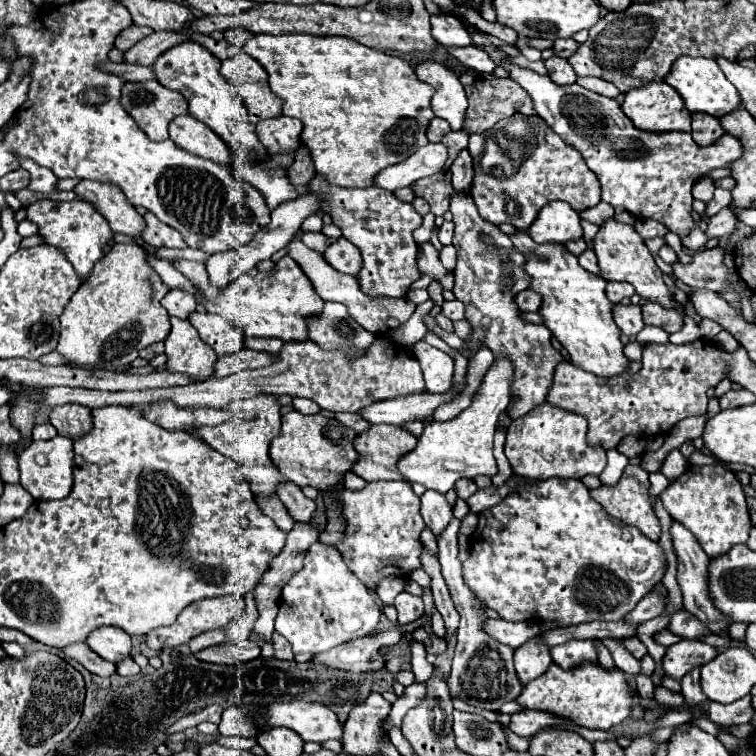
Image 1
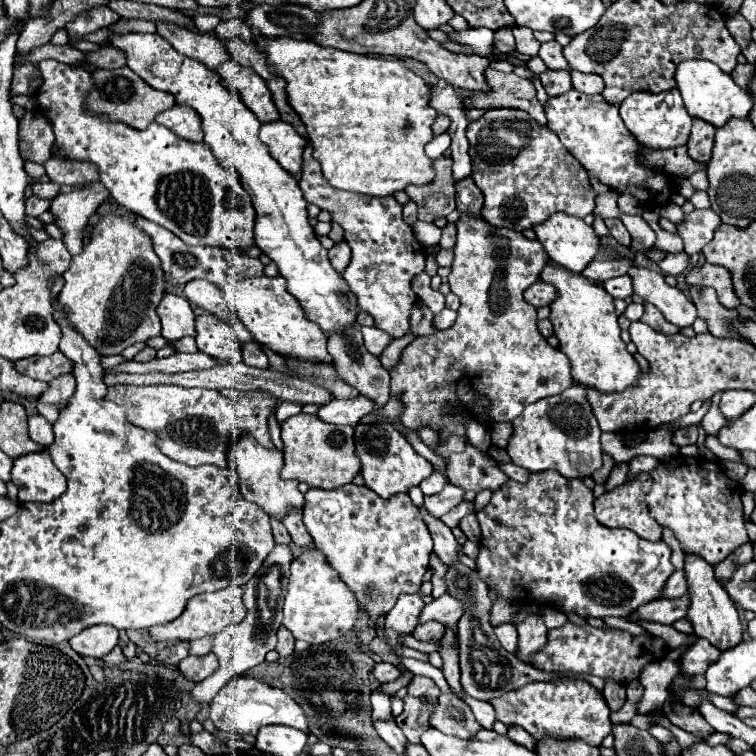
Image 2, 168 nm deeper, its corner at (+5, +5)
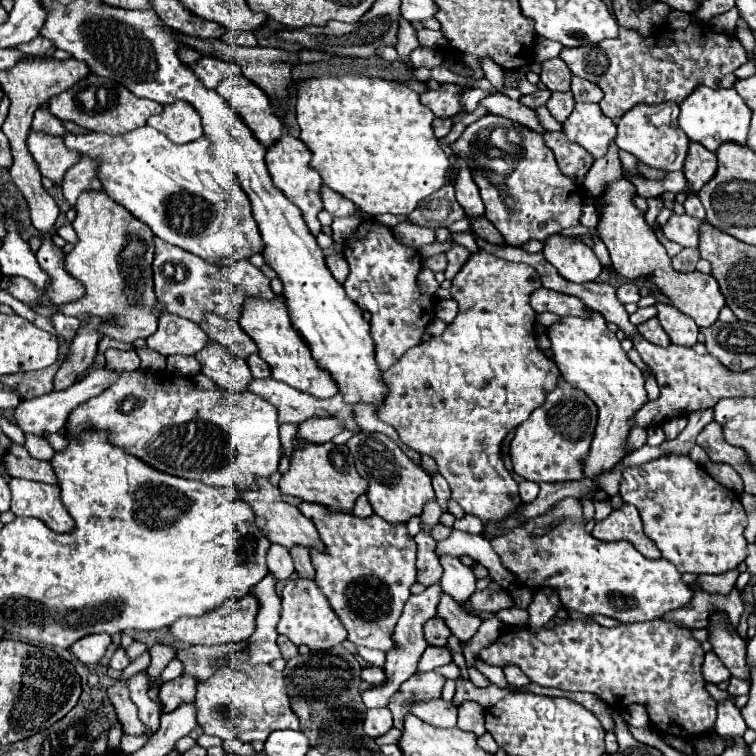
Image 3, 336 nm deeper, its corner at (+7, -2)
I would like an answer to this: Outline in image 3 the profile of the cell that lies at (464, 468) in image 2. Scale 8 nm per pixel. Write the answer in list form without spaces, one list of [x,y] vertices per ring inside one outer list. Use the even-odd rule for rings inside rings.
[[[484,249],[470,253],[450,287],[452,299],[458,303],[456,319],[442,335],[412,347],[382,373],[388,395],[384,403],[380,403],[378,417],[392,425],[410,449],[436,459],[438,473],[452,489],[452,499],[458,501],[466,513],[480,517],[482,523],[500,521],[522,503],[518,483],[500,459],[500,443],[512,427],[524,423],[530,413],[544,403],[546,395],[554,391],[560,381],[560,369],[538,349],[534,337],[536,311],[530,307],[528,297],[538,287],[542,287],[542,283],[534,267],[504,261]]]

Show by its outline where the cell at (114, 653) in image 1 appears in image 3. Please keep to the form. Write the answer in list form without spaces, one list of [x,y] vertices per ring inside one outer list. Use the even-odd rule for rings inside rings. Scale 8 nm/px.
[[[100,633],[100,635],[86,635],[84,639],[78,639],[76,643],[72,643],[70,651],[86,665],[96,665],[102,655],[106,653],[108,645],[112,643],[112,637],[108,633]]]

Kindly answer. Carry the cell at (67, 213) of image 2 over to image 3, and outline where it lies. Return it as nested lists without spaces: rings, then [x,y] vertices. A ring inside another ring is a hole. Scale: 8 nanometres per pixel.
[[[82,155],[82,161],[76,163],[64,175],[62,193],[64,193],[64,199],[70,207],[76,205],[76,199],[84,191],[100,191],[100,189],[102,189],[102,185],[100,185],[98,175],[96,175],[96,161],[90,161],[90,157],[86,157],[86,155]]]

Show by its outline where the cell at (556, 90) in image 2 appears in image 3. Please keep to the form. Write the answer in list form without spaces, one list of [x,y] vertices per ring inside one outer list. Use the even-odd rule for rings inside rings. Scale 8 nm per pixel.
[[[554,91],[552,95],[550,95],[550,99],[548,99],[548,111],[550,111],[550,115],[556,119],[556,121],[564,121],[564,119],[568,119],[568,115],[570,115],[570,111],[574,109],[574,99],[572,99],[572,93],[570,91],[566,91],[566,93],[560,93],[560,91]]]

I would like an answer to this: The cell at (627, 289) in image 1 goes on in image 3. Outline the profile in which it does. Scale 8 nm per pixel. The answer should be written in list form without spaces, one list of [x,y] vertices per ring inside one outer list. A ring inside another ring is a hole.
[[[628,281],[628,283],[624,283],[624,285],[620,285],[618,289],[616,289],[616,297],[620,299],[620,303],[638,303],[640,301],[640,289],[638,289],[638,285],[636,283],[632,283],[632,281]]]

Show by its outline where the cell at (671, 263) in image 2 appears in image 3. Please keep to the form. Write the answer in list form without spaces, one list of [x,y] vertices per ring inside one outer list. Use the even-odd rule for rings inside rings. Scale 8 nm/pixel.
[[[682,249],[674,259],[672,259],[672,267],[680,273],[690,273],[696,271],[696,263],[698,263],[700,255],[698,249]]]

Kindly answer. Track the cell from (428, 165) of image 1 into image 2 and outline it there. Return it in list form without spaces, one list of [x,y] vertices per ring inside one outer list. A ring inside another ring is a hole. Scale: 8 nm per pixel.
[[[440,134],[440,136],[434,138],[434,142],[430,142],[430,144],[426,146],[426,154],[436,160],[436,158],[442,156],[448,148],[450,148],[450,134],[448,134],[448,136],[446,136],[446,134]]]

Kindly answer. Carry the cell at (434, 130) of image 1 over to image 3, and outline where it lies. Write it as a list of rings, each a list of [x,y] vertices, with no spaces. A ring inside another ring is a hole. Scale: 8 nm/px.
[[[434,119],[432,127],[434,127],[434,135],[440,139],[440,137],[444,137],[444,135],[450,133],[450,129],[452,129],[452,119]]]

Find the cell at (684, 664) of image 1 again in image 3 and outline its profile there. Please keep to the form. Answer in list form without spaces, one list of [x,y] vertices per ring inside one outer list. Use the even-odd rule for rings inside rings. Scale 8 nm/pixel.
[[[708,651],[704,657],[704,663],[702,663],[702,677],[708,683],[722,683],[722,681],[730,679],[730,671],[724,667],[724,663],[712,651]]]

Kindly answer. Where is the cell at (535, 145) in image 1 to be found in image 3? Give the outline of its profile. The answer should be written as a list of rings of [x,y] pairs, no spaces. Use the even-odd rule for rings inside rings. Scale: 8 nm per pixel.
[[[488,113],[464,129],[452,151],[468,163],[486,207],[486,219],[502,233],[504,243],[522,247],[530,239],[544,241],[562,229],[580,225],[582,189],[560,171],[540,133]]]

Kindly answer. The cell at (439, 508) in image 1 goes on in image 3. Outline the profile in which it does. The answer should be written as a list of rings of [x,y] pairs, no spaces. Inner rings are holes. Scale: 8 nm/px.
[[[440,555],[440,563],[444,567],[444,575],[440,579],[442,591],[452,595],[458,603],[464,603],[476,589],[476,577],[472,569],[462,565],[454,555]]]

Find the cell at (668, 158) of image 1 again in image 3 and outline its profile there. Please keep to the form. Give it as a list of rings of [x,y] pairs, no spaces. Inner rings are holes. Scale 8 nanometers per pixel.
[[[576,103],[570,117],[562,123],[562,133],[566,135],[566,139],[584,147],[594,159],[600,159],[608,153],[610,143],[614,143],[614,139],[616,139],[616,131],[618,131],[616,123],[612,119],[608,119],[596,103]]]

